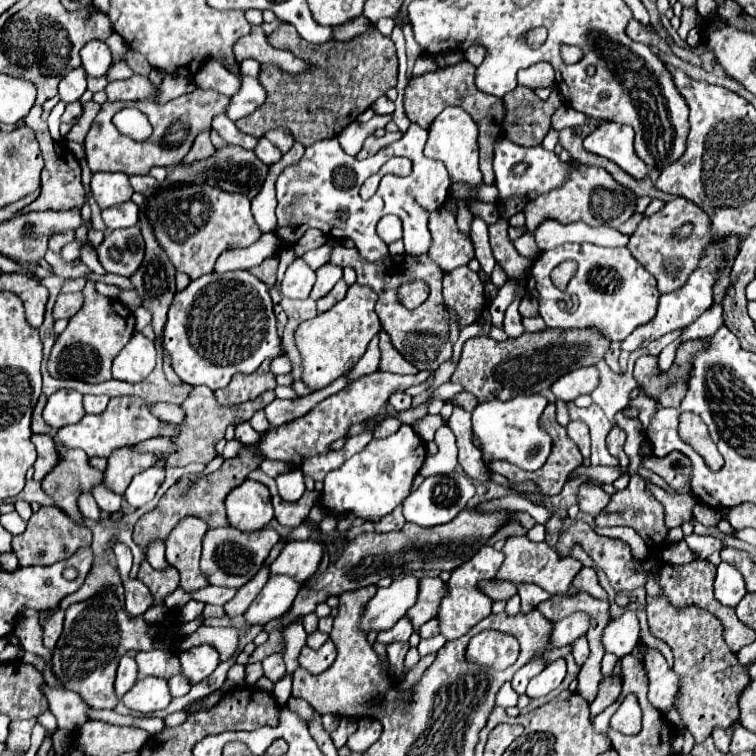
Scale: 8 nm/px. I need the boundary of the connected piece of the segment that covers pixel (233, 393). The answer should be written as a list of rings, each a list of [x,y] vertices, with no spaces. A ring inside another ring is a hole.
[[[265,362],[263,368],[259,368],[255,374],[249,376],[235,376],[227,388],[217,390],[215,398],[221,406],[235,406],[241,404],[245,400],[257,398],[259,394],[267,392],[267,390],[275,390],[277,382],[275,376],[269,374],[269,362]]]

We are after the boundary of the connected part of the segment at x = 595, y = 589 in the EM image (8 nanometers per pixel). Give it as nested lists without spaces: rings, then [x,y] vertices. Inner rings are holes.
[[[583,568],[577,578],[573,580],[573,588],[581,590],[581,592],[587,592],[591,594],[593,598],[599,598],[599,600],[607,600],[607,592],[599,586],[599,580],[597,580],[597,574],[593,568]]]

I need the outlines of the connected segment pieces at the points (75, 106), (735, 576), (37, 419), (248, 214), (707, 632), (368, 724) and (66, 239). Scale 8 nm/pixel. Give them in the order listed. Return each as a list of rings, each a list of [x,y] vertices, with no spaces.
[[[73,102],[73,104],[67,104],[67,108],[65,108],[65,112],[63,112],[63,116],[61,116],[61,122],[67,122],[67,124],[75,124],[77,120],[79,120],[79,116],[81,116],[81,104],[79,102]]]
[[[721,562],[717,566],[717,578],[715,578],[715,598],[725,606],[737,606],[741,598],[747,594],[745,582],[731,564]]]
[[[43,394],[43,396],[39,398],[39,402],[37,402],[35,410],[33,410],[33,420],[31,420],[31,430],[33,430],[35,434],[53,434],[53,428],[49,428],[49,426],[45,424],[45,420],[41,418],[41,412],[43,412],[43,408],[45,408],[45,402],[47,402],[47,396]]]
[[[175,184],[175,186],[167,186],[165,190],[163,188],[157,188],[153,194],[149,194],[147,198],[145,198],[145,218],[147,218],[147,222],[151,224],[151,228],[155,230],[155,238],[157,238],[157,242],[161,244],[161,248],[165,250],[165,254],[169,256],[169,260],[173,262],[173,266],[177,268],[177,272],[185,272],[189,278],[199,278],[199,276],[203,276],[203,274],[207,274],[207,272],[211,272],[213,268],[215,268],[215,260],[221,256],[221,252],[225,252],[225,250],[229,250],[229,248],[245,248],[245,246],[251,246],[251,244],[255,244],[259,238],[261,238],[261,230],[259,230],[259,226],[255,224],[255,218],[253,218],[253,212],[251,212],[251,200],[247,198],[247,196],[243,196],[243,194],[235,194],[235,192],[225,192],[225,190],[219,190],[217,186],[211,186],[211,184]]]
[[[663,594],[657,598],[647,596],[647,620],[651,632],[673,648],[673,670],[679,676],[675,708],[695,742],[703,742],[715,728],[727,728],[731,722],[737,722],[739,708],[735,698],[737,692],[747,684],[747,672],[725,644],[721,622],[711,612],[695,606],[677,610]]]
[[[361,718],[358,720],[357,731],[348,739],[346,745],[351,751],[362,754],[379,739],[382,728],[382,724],[375,718]]]
[[[67,232],[67,234],[54,234],[48,242],[48,249],[51,250],[51,252],[61,252],[61,248],[63,248],[65,244],[73,242],[73,240],[75,240],[75,232]]]

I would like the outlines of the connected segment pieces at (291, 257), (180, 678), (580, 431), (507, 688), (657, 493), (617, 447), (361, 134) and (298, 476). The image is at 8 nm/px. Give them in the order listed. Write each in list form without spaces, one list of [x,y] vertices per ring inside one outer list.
[[[293,247],[281,250],[279,254],[279,265],[277,270],[277,284],[280,284],[288,266],[296,259]]]
[[[177,674],[177,676],[173,676],[169,680],[169,692],[171,692],[171,696],[183,696],[183,694],[189,692],[189,688],[191,688],[191,684],[189,684],[189,680],[183,674]]]
[[[569,422],[567,434],[577,444],[577,448],[581,450],[581,454],[585,458],[589,458],[589,428],[583,422]]]
[[[505,682],[505,684],[499,688],[495,702],[497,702],[501,708],[509,708],[509,706],[515,706],[515,704],[517,704],[517,698],[519,698],[519,694],[513,690],[513,686],[511,686],[509,682]]]
[[[647,480],[647,490],[665,506],[665,526],[667,526],[667,528],[681,526],[683,522],[687,522],[687,520],[693,518],[693,514],[691,514],[693,502],[691,502],[691,498],[687,498],[685,494],[671,496],[671,494],[667,494],[663,488],[655,486],[651,480]]]
[[[613,426],[613,430],[611,430],[609,436],[607,436],[607,448],[609,448],[609,452],[611,452],[613,456],[619,458],[619,466],[621,466],[621,468],[627,468],[627,466],[629,466],[629,456],[627,456],[625,450],[623,450],[623,442],[625,442],[625,432],[623,432],[621,428]]]
[[[392,114],[383,115],[383,116],[375,116],[373,120],[369,120],[369,122],[365,122],[365,124],[359,124],[359,122],[353,122],[351,126],[347,126],[337,138],[339,138],[339,142],[341,142],[341,148],[349,154],[349,156],[355,156],[359,150],[361,150],[361,146],[363,146],[363,140],[375,130],[375,128],[383,128],[387,122],[391,122]]]
[[[299,468],[279,474],[275,478],[275,482],[277,482],[277,488],[279,488],[279,496],[283,500],[297,502],[305,492],[305,480],[303,480],[303,472]]]

